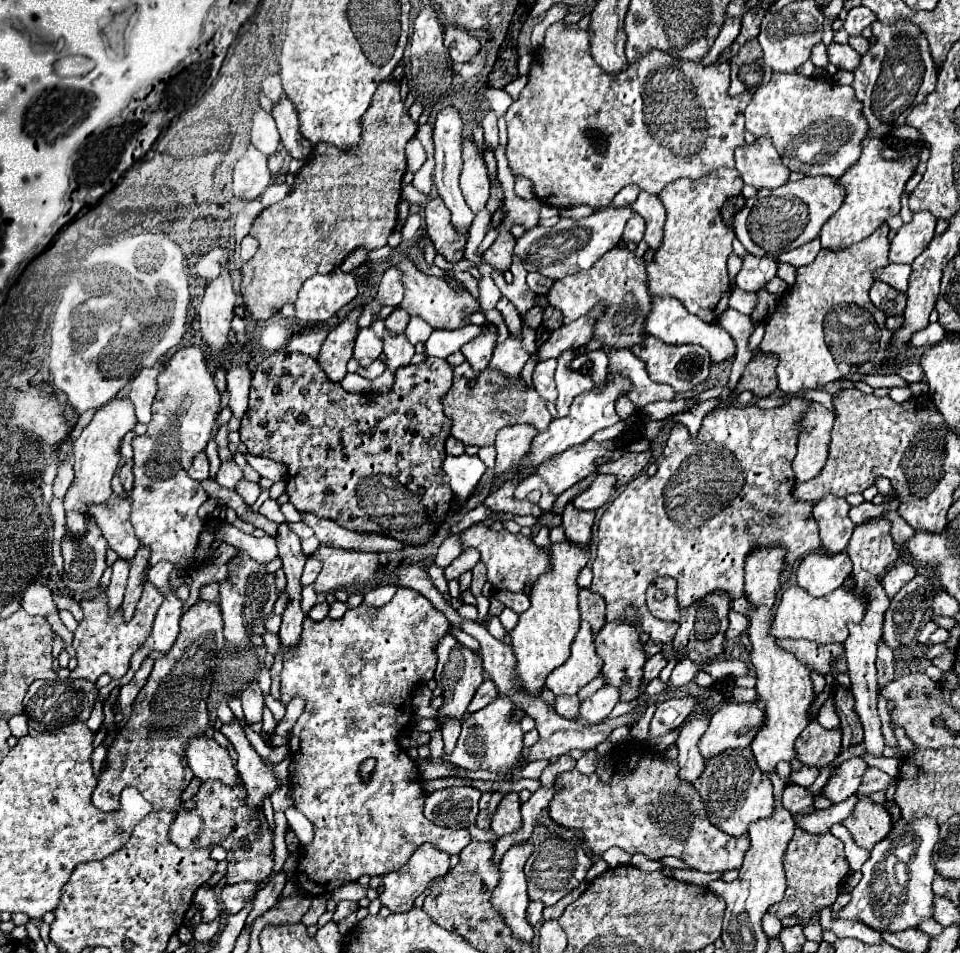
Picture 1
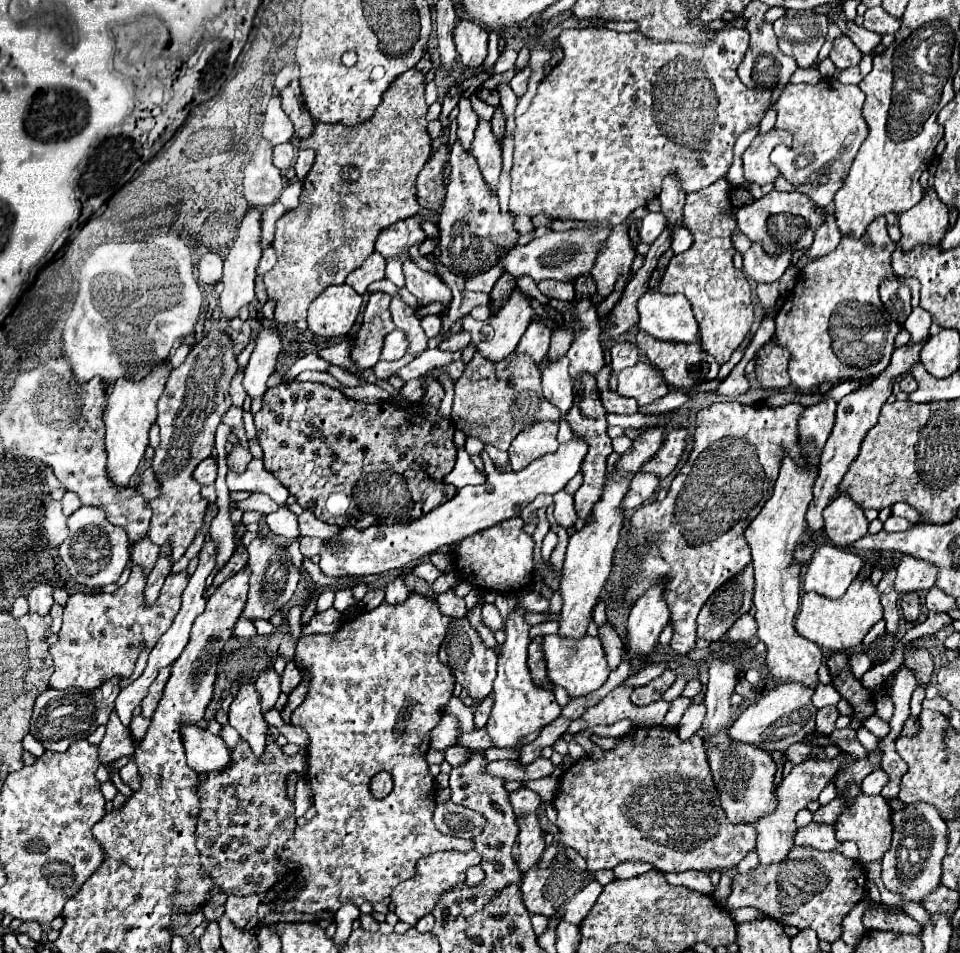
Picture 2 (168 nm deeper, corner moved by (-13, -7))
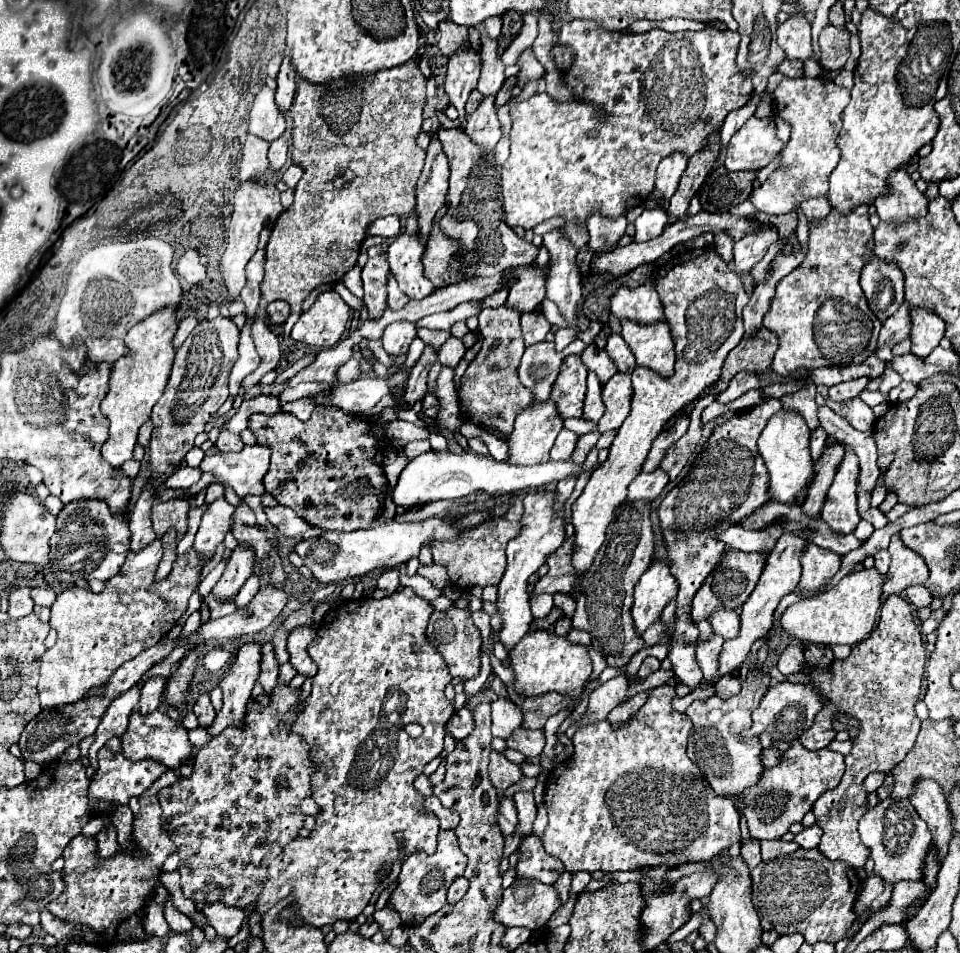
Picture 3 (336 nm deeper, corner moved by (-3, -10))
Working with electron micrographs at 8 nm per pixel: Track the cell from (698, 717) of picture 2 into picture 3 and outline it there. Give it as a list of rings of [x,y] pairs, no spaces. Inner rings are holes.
[[[752,670],[742,682],[740,694],[722,700],[718,696],[706,700],[694,700],[686,708],[686,716],[692,720],[692,730],[688,738],[688,758],[702,770],[712,790],[718,796],[730,796],[738,800],[744,790],[758,784],[764,772],[762,766],[762,746],[758,738],[740,738],[742,728],[750,726],[750,714],[760,704],[760,698],[770,686],[770,676]]]

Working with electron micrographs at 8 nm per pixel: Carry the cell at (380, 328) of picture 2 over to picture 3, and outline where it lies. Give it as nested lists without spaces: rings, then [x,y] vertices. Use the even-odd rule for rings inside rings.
[[[386,254],[370,258],[362,268],[364,304],[368,310],[368,318],[380,318],[386,310],[386,276],[388,276]]]

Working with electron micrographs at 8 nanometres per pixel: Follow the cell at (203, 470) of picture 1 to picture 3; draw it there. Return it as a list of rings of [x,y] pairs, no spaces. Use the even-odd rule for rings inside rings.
[[[182,466],[178,468],[168,480],[166,480],[166,486],[168,488],[190,488],[192,484],[196,484],[202,476],[202,470],[200,468],[190,468],[190,466]]]

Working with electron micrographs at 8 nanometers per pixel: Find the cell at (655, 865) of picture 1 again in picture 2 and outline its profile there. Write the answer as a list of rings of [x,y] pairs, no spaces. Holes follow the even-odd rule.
[[[684,871],[684,873],[666,873],[664,875],[666,881],[674,883],[674,885],[684,885],[684,887],[690,887],[690,889],[696,889],[698,893],[702,895],[712,895],[714,891],[714,885],[710,881],[710,875],[708,873],[700,873],[700,871]]]

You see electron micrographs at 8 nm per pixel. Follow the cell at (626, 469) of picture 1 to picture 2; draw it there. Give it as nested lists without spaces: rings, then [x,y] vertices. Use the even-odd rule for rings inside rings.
[[[684,427],[672,429],[672,431],[666,435],[666,439],[664,439],[662,449],[656,453],[656,459],[652,459],[650,463],[644,463],[642,471],[654,473],[654,475],[658,475],[660,479],[668,477],[668,475],[676,469],[682,453],[684,453],[684,449],[686,449],[686,435],[688,435],[688,433],[686,433]]]

